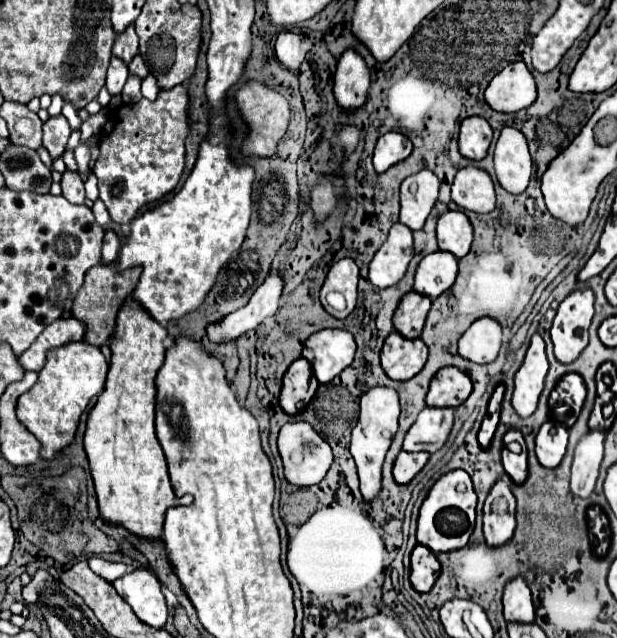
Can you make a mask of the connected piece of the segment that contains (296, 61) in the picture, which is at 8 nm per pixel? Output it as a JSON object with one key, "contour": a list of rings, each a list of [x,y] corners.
{"contour":[[[282,31],[276,37],[276,57],[278,61],[290,69],[296,71],[300,67],[300,63],[304,61],[304,49],[302,49],[302,39],[300,35],[292,33],[292,31]]]}

